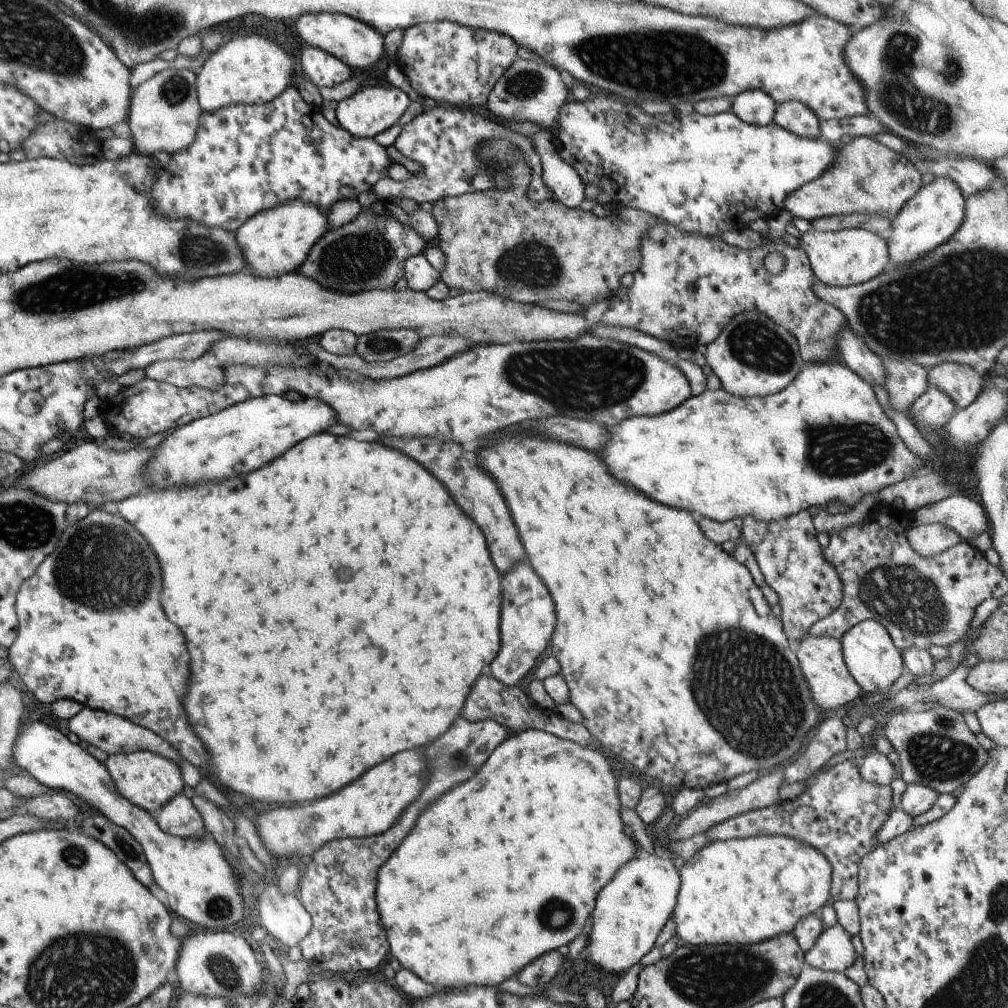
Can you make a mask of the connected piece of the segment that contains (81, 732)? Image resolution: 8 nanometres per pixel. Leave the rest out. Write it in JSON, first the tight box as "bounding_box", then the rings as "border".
{"bounding_box":[67,707,182,766],"border":[[[89,707],[82,709],[74,714],[67,722],[68,730],[75,733],[79,740],[84,740],[89,744],[91,750],[98,755],[115,755],[117,753],[132,753],[135,751],[149,751],[163,758],[172,760],[178,766],[182,756],[160,736],[148,731],[142,726],[130,723],[126,718],[114,715],[102,710],[93,710]]]}

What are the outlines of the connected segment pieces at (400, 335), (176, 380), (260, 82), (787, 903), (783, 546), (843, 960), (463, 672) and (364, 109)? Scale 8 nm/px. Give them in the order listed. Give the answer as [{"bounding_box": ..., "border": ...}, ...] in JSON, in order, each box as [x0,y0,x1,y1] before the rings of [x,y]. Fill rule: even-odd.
[{"bounding_box":[353,329,418,363],"border":[[[379,329],[359,335],[353,353],[368,363],[390,361],[411,352],[418,338],[418,334],[411,329]]]},{"bounding_box":[144,356,223,391],"border":[[[205,356],[184,361],[165,359],[148,364],[144,376],[154,381],[163,381],[177,388],[201,387],[214,391],[223,382],[222,370]]]},{"bounding_box":[196,33,295,111],"border":[[[245,33],[225,39],[196,72],[196,99],[203,111],[230,104],[260,105],[272,101],[290,84],[295,60],[277,41],[263,33]]]},{"bounding_box":[671,835,832,946],"border":[[[757,835],[742,839],[729,839],[707,843],[701,850],[698,850],[696,853],[694,852],[693,856],[689,860],[686,860],[681,869],[678,870],[680,883],[678,893],[676,894],[676,903],[671,916],[674,918],[675,923],[674,932],[678,936],[680,944],[684,943],[695,946],[750,945],[766,941],[771,937],[783,933],[790,933],[799,919],[812,913],[818,913],[821,908],[825,906],[825,902],[827,902],[827,898],[829,898],[831,873],[832,868],[827,858],[825,858],[821,852],[817,851],[816,848],[797,841],[795,838],[783,835]]]},{"bounding_box":[740,511,842,641],"border":[[[811,511],[764,523],[753,517],[742,518],[740,540],[753,553],[765,583],[778,596],[780,621],[789,641],[808,633],[808,628],[839,606],[842,586],[834,568],[823,558],[815,539]]]},{"bounding_box":[805,924,855,973],"border":[[[839,924],[825,928],[814,945],[805,953],[806,966],[842,973],[855,962],[850,934]]]},{"bounding_box":[115,433,501,804],"border":[[[317,433],[294,444],[287,449],[285,454],[281,454],[279,458],[275,458],[273,462],[269,462],[267,466],[247,474],[247,476],[237,476],[219,484],[199,483],[199,486],[171,487],[163,491],[145,490],[133,496],[128,496],[123,500],[115,502],[116,513],[126,520],[151,546],[151,550],[155,552],[159,566],[161,566],[161,580],[163,580],[163,590],[161,590],[161,606],[163,612],[167,616],[169,622],[173,622],[185,636],[185,644],[187,644],[187,652],[189,652],[189,670],[191,670],[191,678],[189,678],[189,690],[187,696],[183,700],[185,712],[187,712],[187,720],[193,728],[193,732],[201,738],[201,742],[205,744],[209,756],[211,756],[211,766],[207,770],[211,770],[215,778],[225,784],[227,788],[245,794],[249,798],[255,798],[259,802],[265,804],[299,804],[299,802],[311,802],[315,798],[323,798],[331,792],[337,792],[339,788],[347,786],[351,780],[359,778],[363,774],[363,770],[387,760],[389,756],[393,756],[395,752],[401,750],[409,750],[409,748],[419,748],[425,746],[427,742],[435,740],[439,734],[443,734],[449,725],[460,714],[463,700],[473,684],[473,680],[481,674],[481,668],[485,668],[496,654],[500,647],[499,636],[499,615],[500,615],[500,596],[501,596],[501,575],[491,564],[490,556],[486,547],[483,534],[479,532],[479,528],[475,528],[475,524],[471,524],[471,518],[467,518],[463,512],[459,512],[457,504],[453,504],[453,500],[449,498],[447,490],[443,488],[443,484],[439,484],[439,480],[435,480],[423,466],[419,466],[417,462],[413,462],[411,458],[407,458],[405,454],[401,454],[399,450],[387,448],[379,442],[365,442],[365,440],[353,440],[349,436],[331,435],[329,433]]]},{"bounding_box":[332,86,409,138],"border":[[[366,86],[348,96],[345,100],[340,100],[332,104],[337,119],[337,124],[344,128],[351,136],[373,138],[375,134],[387,130],[393,126],[397,119],[407,108],[409,98],[403,90],[388,86]]]}]

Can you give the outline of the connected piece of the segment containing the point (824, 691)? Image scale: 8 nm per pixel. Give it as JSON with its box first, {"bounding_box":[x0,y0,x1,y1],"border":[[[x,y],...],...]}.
{"bounding_box":[795,635,860,712],"border":[[[808,635],[800,642],[795,656],[816,706],[819,706],[822,710],[833,710],[835,708],[841,712],[846,706],[850,706],[859,700],[860,686],[846,669],[839,639],[830,636],[812,637]]]}

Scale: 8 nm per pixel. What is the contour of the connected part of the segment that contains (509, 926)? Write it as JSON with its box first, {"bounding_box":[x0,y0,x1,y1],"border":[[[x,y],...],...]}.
{"bounding_box":[376,729,639,990],"border":[[[535,729],[509,734],[493,749],[473,778],[455,786],[453,790],[437,798],[427,810],[419,813],[410,833],[377,871],[376,909],[386,932],[388,952],[404,969],[423,982],[438,990],[449,990],[468,987],[469,984],[496,987],[503,980],[515,977],[526,964],[541,954],[567,945],[583,932],[583,928],[585,931],[588,928],[597,893],[626,862],[639,853],[636,842],[623,831],[619,808],[617,780],[611,773],[609,762],[596,748],[584,747]]]}

